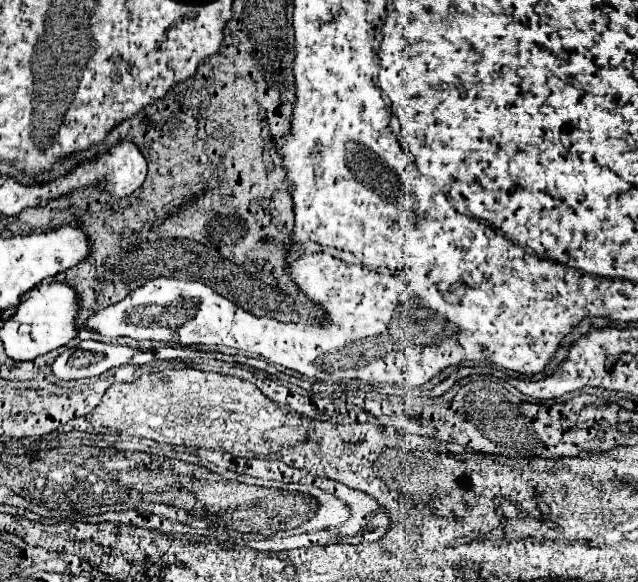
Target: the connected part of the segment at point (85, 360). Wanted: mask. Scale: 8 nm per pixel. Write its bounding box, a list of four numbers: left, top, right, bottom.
[51,340,141,380]

